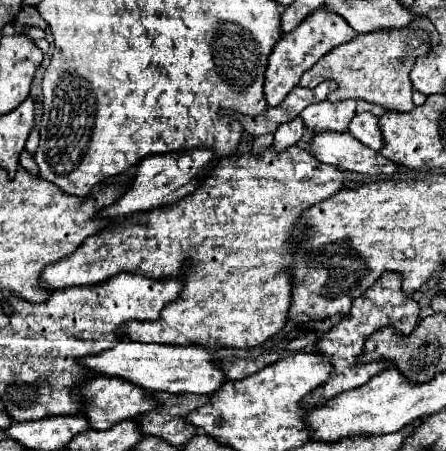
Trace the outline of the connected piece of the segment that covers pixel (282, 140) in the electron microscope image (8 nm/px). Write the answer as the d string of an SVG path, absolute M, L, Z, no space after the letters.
M297 116L297 118L285 122L283 126L279 126L277 132L275 132L275 142L273 142L275 150L279 152L279 150L285 150L287 146L297 144L301 140L301 136L303 136L303 128L305 126L303 126L303 118L301 116Z

